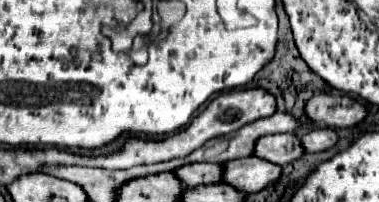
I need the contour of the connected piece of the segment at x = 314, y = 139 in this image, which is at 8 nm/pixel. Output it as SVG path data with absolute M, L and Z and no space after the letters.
M321 128L305 134L301 138L301 146L305 152L323 152L337 142L337 134L331 128Z

